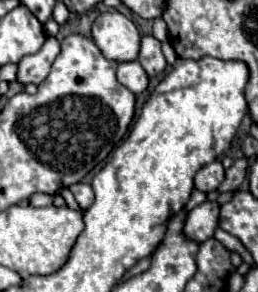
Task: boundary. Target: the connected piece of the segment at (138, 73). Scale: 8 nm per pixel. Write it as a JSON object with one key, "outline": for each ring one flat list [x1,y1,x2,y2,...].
{"outline":[[128,61,128,63,120,63,118,65,118,81,130,89,132,93,140,95,142,91,146,91,148,87,148,75,144,71,144,67,138,61]]}

